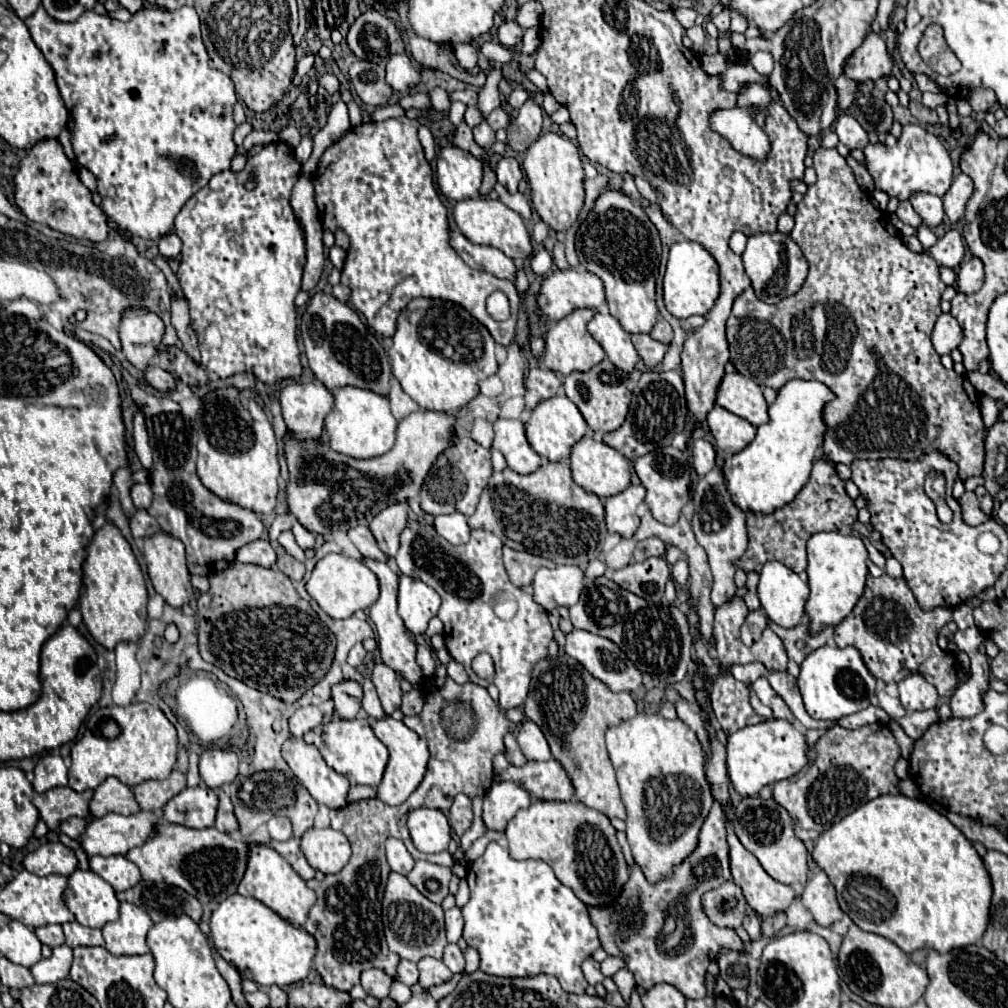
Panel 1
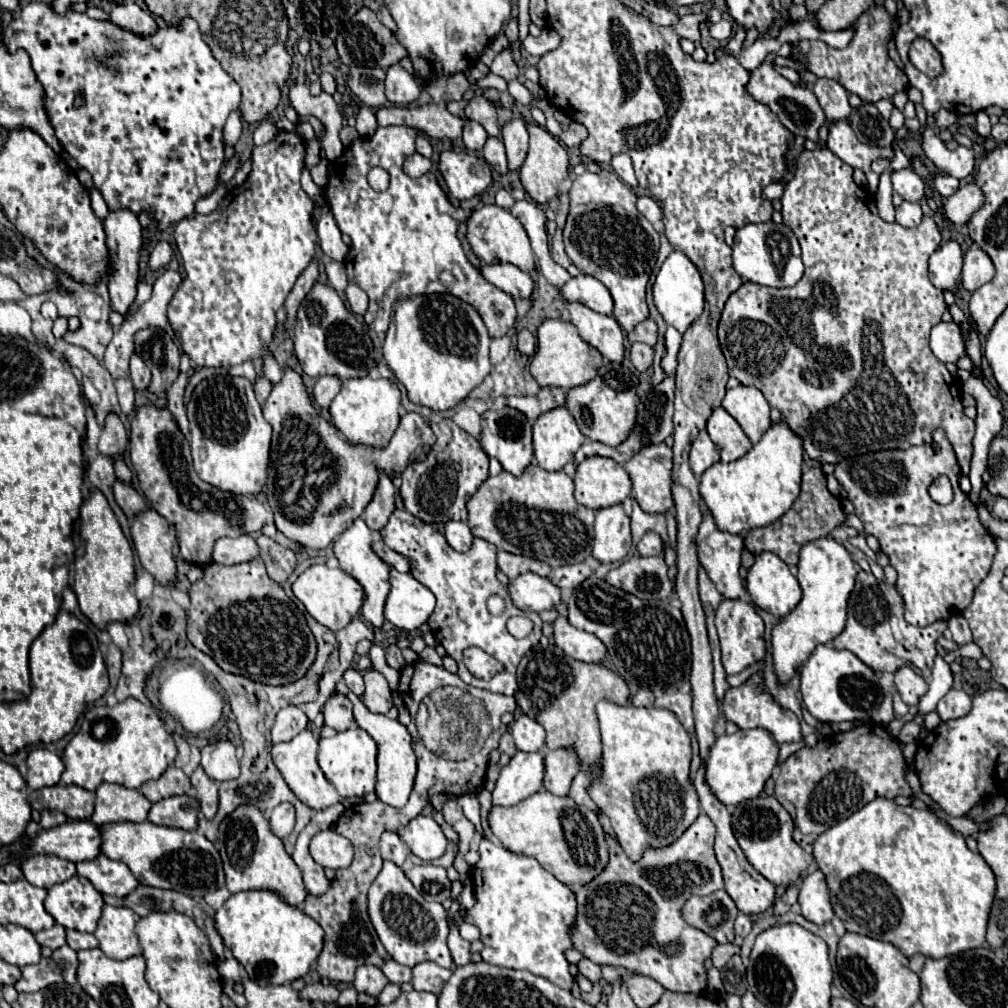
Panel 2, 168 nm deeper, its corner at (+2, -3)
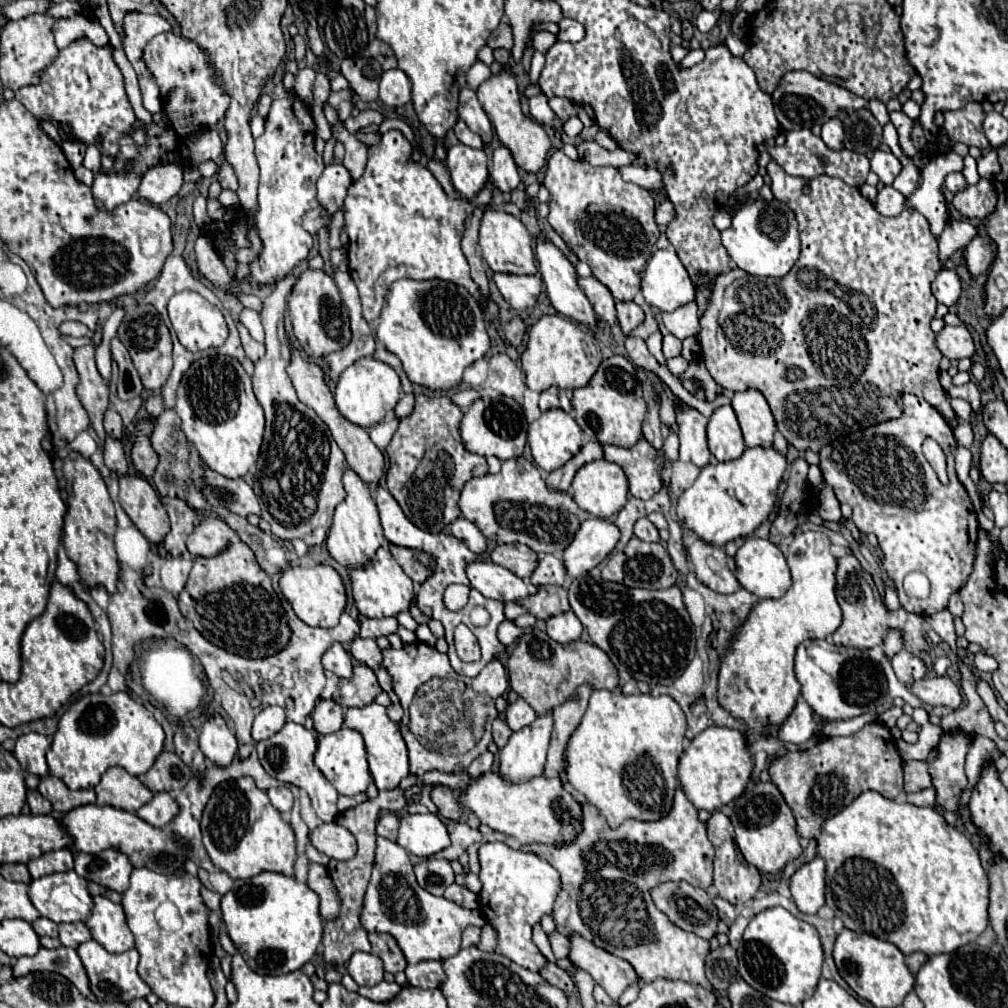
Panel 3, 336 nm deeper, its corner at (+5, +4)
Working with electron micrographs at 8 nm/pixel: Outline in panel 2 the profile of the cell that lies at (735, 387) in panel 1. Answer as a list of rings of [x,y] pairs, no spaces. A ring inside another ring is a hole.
[[[740,384],[726,392],[722,406],[742,426],[752,444],[756,444],[772,426],[770,404],[758,388]]]

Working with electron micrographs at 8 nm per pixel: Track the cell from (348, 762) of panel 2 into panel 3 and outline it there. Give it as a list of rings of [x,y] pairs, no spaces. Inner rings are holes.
[[[343,725],[335,733],[319,737],[317,753],[315,753],[315,765],[325,775],[325,779],[337,789],[339,795],[363,793],[363,791],[367,791],[367,785],[371,783],[371,773],[369,773],[369,765],[367,765],[367,751],[365,751],[363,735],[355,729],[349,729],[347,725]]]

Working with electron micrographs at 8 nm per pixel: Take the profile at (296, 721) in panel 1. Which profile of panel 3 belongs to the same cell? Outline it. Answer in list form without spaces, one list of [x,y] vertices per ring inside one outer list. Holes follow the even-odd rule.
[[[273,705],[273,707],[265,707],[253,723],[253,739],[261,741],[261,739],[269,739],[273,737],[277,731],[283,729],[283,725],[287,723],[287,711],[285,707]]]

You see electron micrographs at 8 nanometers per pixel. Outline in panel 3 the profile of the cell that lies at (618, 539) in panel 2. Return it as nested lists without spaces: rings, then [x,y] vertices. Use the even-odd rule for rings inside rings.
[[[589,517],[581,523],[573,543],[565,549],[565,569],[569,577],[583,575],[597,567],[619,543],[619,527],[607,519]]]

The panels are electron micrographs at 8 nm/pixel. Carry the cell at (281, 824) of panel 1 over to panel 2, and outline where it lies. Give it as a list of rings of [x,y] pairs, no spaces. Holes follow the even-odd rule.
[[[282,802],[270,812],[270,826],[274,834],[280,838],[286,838],[292,832],[294,822],[296,822],[296,812],[294,812],[294,806],[288,802]]]

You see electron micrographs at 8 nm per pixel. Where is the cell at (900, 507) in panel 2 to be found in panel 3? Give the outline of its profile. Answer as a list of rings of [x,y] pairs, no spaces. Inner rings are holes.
[[[903,395],[903,415],[899,419],[893,419],[889,423],[879,423],[877,427],[869,427],[865,431],[855,431],[853,435],[847,435],[843,439],[833,441],[831,445],[823,447],[819,457],[821,465],[819,469],[823,471],[825,483],[829,483],[839,499],[839,503],[847,503],[853,509],[853,521],[857,523],[859,531],[863,535],[877,535],[879,547],[885,553],[883,561],[883,571],[893,579],[901,607],[909,613],[929,617],[933,613],[939,613],[947,609],[949,597],[959,591],[969,575],[973,573],[973,563],[975,563],[975,545],[977,545],[977,513],[973,509],[973,503],[967,497],[965,487],[959,483],[957,473],[955,473],[955,439],[953,431],[943,419],[943,415],[933,409],[925,399],[915,397],[915,395]],[[925,437],[933,437],[939,441],[941,449],[947,455],[947,469],[949,469],[949,485],[941,485],[935,471],[927,463],[921,443]],[[919,571],[927,575],[931,581],[931,593],[927,599],[913,599],[907,597],[903,589],[903,579],[907,573]]]

